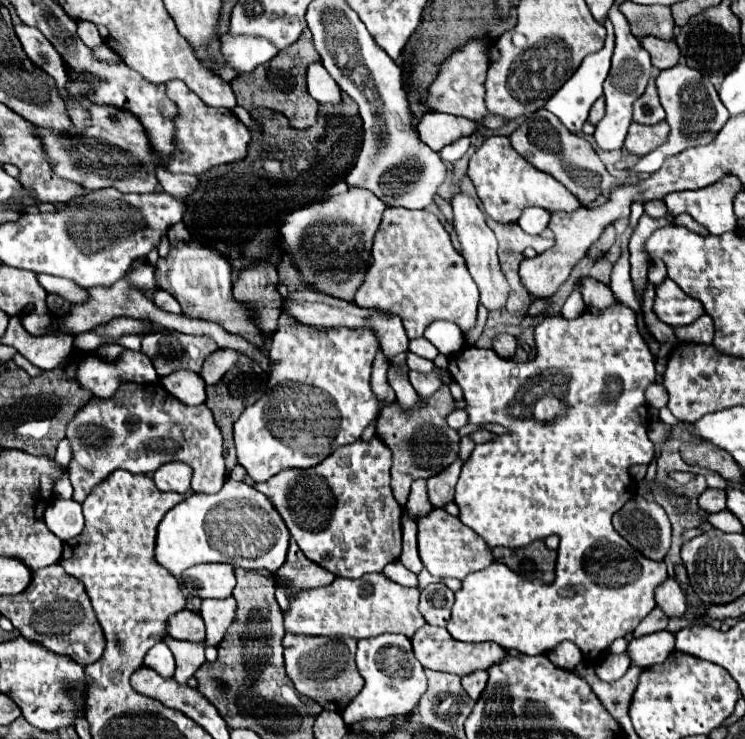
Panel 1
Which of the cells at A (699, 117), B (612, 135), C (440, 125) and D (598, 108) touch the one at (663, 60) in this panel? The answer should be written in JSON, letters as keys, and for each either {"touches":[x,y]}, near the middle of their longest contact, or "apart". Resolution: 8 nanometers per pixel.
{"A":{"touches":[668,68]},"B":{"touches":[646,52]},"C":"apart","D":"apart"}

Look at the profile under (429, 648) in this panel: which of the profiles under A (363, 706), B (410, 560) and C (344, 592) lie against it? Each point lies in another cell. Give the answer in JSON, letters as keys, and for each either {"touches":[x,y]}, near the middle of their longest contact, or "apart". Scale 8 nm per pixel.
{"A":{"touches":[416,656]},"B":"apart","C":{"touches":[417,630]}}

